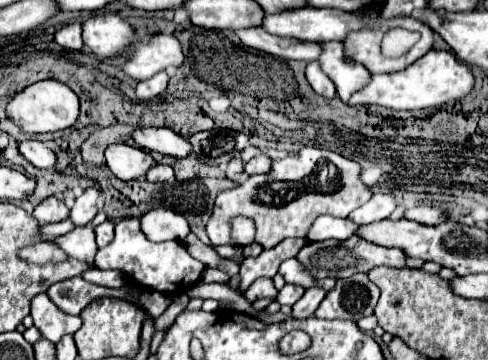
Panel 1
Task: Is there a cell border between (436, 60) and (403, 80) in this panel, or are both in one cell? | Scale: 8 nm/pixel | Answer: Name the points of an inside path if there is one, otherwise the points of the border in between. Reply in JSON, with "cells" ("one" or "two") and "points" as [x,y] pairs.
{"cells":"one","points":[[424,82]]}

